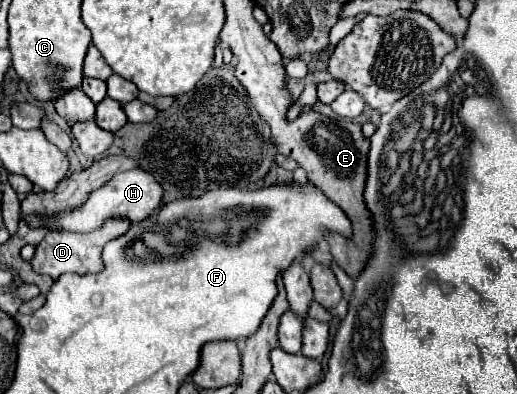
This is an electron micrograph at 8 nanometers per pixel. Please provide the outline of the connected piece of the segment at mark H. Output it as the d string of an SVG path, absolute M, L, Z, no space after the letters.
M131 169L125 173L115 175L109 183L105 183L99 191L93 191L87 199L85 205L73 209L73 211L65 211L63 215L51 219L49 227L51 229L65 229L65 231L93 231L97 229L107 217L129 217L133 223L147 219L149 215L153 215L161 205L163 205L163 187L159 187L159 183L155 181L155 177L143 169Z

